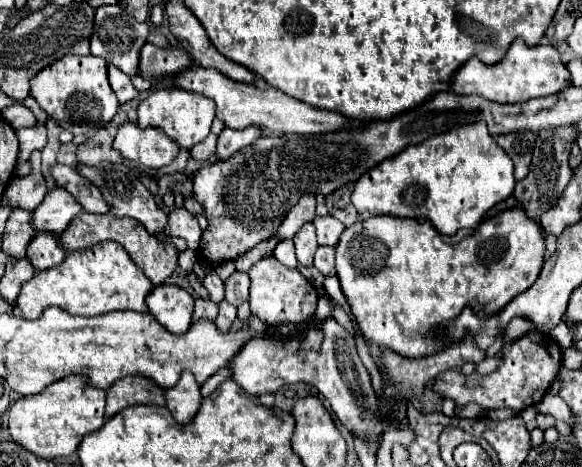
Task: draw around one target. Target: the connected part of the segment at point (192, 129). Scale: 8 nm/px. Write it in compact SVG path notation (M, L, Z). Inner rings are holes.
M165 86L151 92L139 106L137 106L137 126L157 126L161 128L179 148L195 146L197 142L205 140L211 132L211 122L215 118L215 104L211 98L205 98L195 92L187 92L175 86Z

